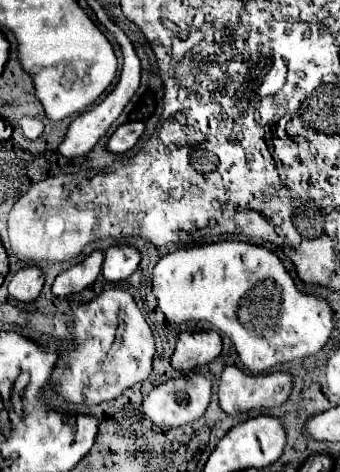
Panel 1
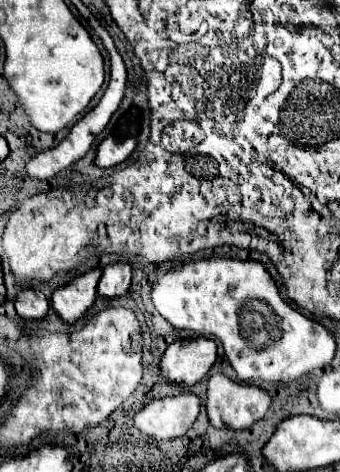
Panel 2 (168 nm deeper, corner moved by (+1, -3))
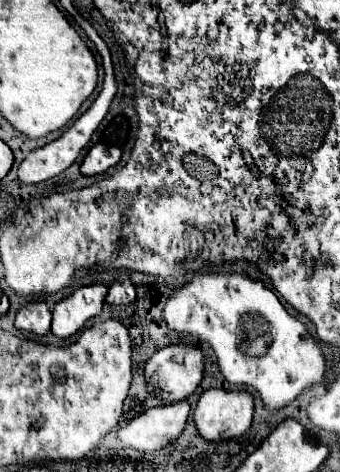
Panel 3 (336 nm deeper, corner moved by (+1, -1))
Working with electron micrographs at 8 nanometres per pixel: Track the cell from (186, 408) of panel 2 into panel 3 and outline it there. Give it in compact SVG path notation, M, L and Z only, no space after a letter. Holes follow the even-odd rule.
M187 399L145 409L117 431L117 439L137 451L159 451L175 443L175 439L183 433L189 409Z

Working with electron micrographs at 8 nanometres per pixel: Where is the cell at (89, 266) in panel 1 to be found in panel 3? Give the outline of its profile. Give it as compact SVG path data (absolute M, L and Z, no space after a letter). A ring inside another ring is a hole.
M93 283L79 287L69 297L57 301L53 307L53 335L63 339L75 335L87 319L101 313L105 295L107 287L103 283Z

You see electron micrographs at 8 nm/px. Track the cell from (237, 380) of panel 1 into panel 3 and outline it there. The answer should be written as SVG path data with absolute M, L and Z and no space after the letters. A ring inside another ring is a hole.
M207 389L195 409L195 425L203 439L221 441L243 435L253 421L253 395L249 391Z

